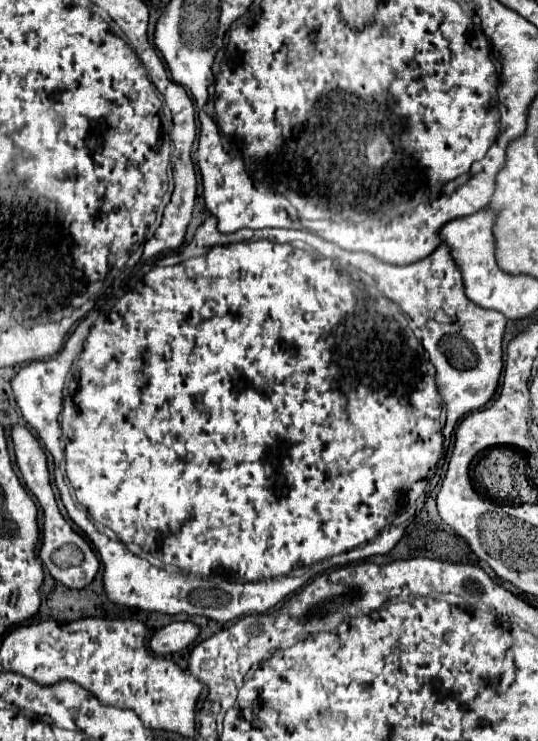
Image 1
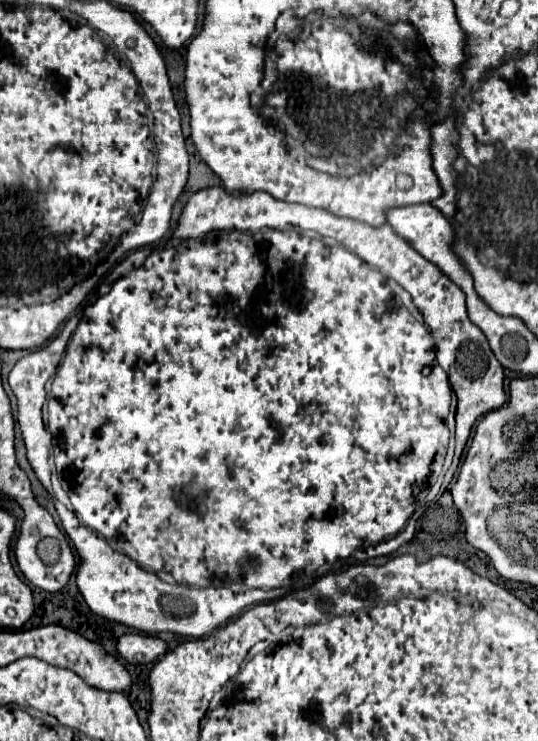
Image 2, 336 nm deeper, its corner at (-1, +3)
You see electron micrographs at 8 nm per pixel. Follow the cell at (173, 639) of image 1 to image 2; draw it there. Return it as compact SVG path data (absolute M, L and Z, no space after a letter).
M124 634L118 638L116 648L132 664L150 664L168 652L168 644L162 638L148 634Z

